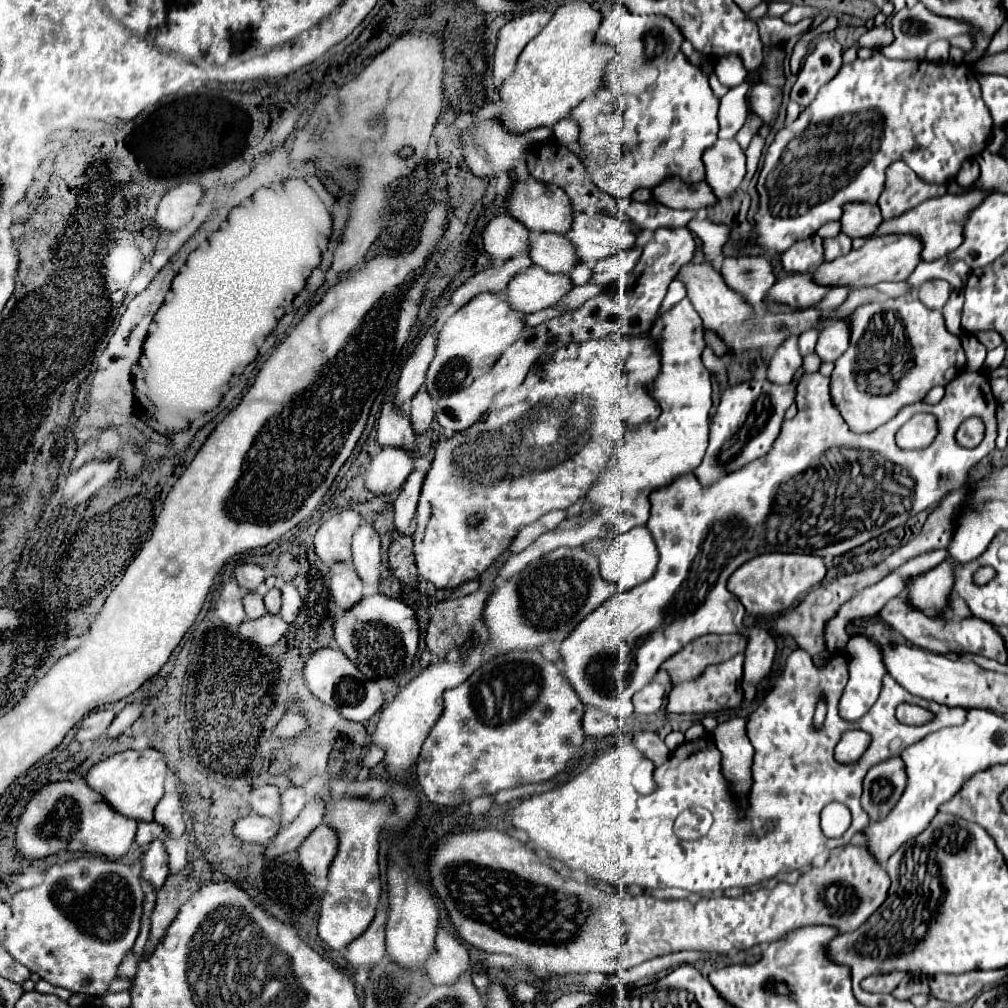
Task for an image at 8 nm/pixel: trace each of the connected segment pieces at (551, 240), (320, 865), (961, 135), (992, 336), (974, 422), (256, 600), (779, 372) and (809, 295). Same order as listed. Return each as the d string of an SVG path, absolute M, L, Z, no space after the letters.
M534 233L528 255L550 273L568 273L580 263L574 245L558 233Z
M320 825L298 847L298 861L308 873L318 875L318 877L326 877L336 853L338 853L336 831L332 827Z
M882 53L864 61L856 59L844 65L840 73L818 91L814 103L810 103L794 123L788 123L776 133L756 185L760 201L754 213L754 227L748 237L738 241L736 249L738 253L748 253L748 247L760 247L764 251L782 253L790 243L812 237L826 221L840 219L844 203L876 203L882 193L882 183L886 181L886 167L894 161L904 161L928 183L946 185L956 177L966 159L986 147L992 127L992 115L982 103L978 77L966 63L894 60Z
M984 331L984 333L978 333L976 337L978 337L978 341L980 341L982 345L986 345L988 349L994 349L994 347L998 347L998 345L1004 343L1002 337L1000 337L996 331Z
M971 417L961 424L961 445L974 448L984 437L985 426L978 417Z
M248 593L244 597L244 609L246 609L246 615L248 619L258 619L262 615L266 615L266 607L264 607L264 601L262 601L262 595L260 593Z
M790 337L786 343L782 343L776 353L770 359L770 365L766 369L766 379L776 385L786 385L794 379L794 373L802 365L802 357L796 349L798 337Z
M798 273L798 275L786 275L776 279L766 299L770 299L770 303L782 303L794 309L804 309L820 303L826 293L828 293L826 287L812 283L810 273Z

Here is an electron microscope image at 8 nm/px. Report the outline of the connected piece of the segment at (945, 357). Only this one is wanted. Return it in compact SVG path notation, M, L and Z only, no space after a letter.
M910 295L860 305L844 321L850 323L850 347L834 363L830 393L834 405L856 433L888 423L904 405L922 401L932 387L950 383L966 369L961 339L946 331L942 311L932 311Z

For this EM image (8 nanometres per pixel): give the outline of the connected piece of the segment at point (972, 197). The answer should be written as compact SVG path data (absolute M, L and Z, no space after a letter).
M974 189L974 191L964 193L964 195L946 193L942 197L926 199L918 207L906 211L904 215L898 215L898 217L894 217L890 221L884 221L882 227L878 227L878 233L874 233L874 237L892 235L892 233L914 235L914 237L922 239L922 257L924 257L924 261L936 261L940 257L946 257L952 249L956 249L962 243L962 227L964 227L968 215L970 215L970 211L986 197L986 193L988 191Z

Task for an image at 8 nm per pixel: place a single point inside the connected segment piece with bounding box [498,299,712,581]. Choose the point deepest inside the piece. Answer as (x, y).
(652, 455)

